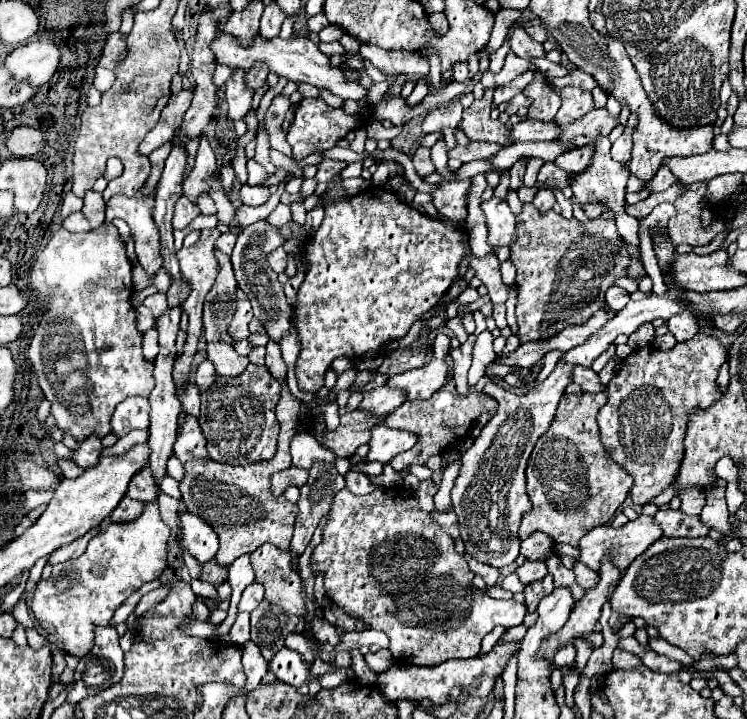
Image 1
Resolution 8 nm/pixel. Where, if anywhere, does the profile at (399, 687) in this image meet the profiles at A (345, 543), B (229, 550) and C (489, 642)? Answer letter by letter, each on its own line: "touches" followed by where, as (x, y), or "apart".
A: touches (434, 665)
B: apart
C: touches (490, 651)

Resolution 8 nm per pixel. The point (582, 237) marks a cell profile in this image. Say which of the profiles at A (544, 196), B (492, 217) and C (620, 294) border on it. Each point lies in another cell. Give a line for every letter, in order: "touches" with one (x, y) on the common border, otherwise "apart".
A: touches (539, 210)
B: touches (515, 233)
C: touches (605, 294)

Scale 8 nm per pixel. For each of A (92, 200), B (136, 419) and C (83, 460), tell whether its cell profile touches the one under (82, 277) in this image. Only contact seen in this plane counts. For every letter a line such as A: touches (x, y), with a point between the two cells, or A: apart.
A: touches (99, 227)
B: touches (120, 402)
C: touches (89, 436)

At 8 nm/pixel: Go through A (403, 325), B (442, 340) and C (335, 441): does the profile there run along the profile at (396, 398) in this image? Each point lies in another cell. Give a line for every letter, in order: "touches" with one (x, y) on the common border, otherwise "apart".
A: apart
B: touches (400, 388)
C: touches (370, 413)

